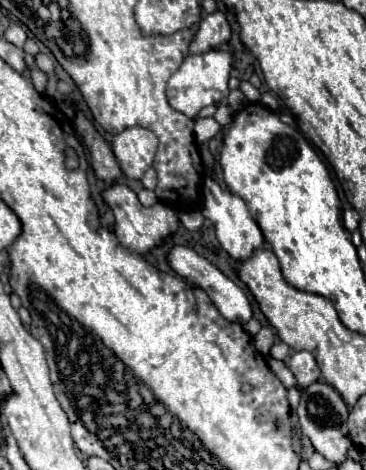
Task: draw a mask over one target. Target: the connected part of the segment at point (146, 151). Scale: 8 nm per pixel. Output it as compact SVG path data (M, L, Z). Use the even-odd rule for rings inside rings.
M126 128L114 136L112 150L124 175L130 179L141 179L152 166L158 140L146 128Z

